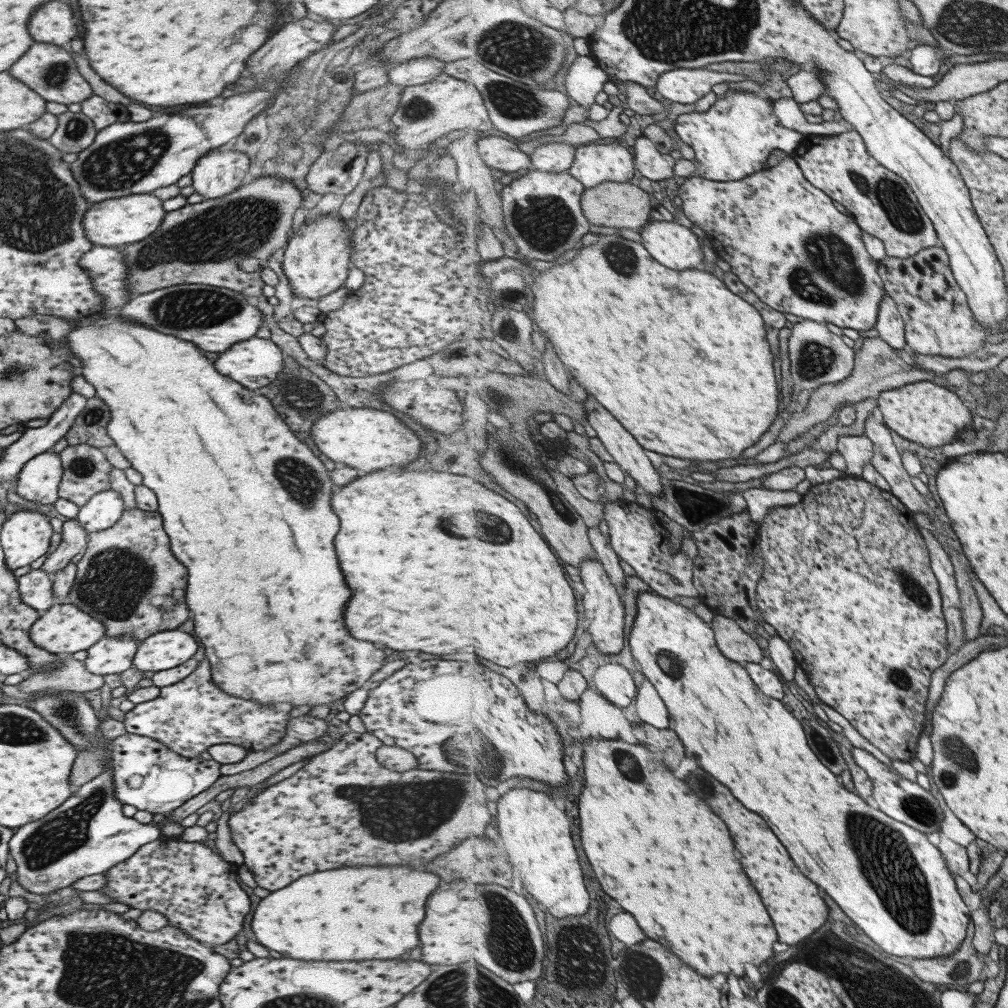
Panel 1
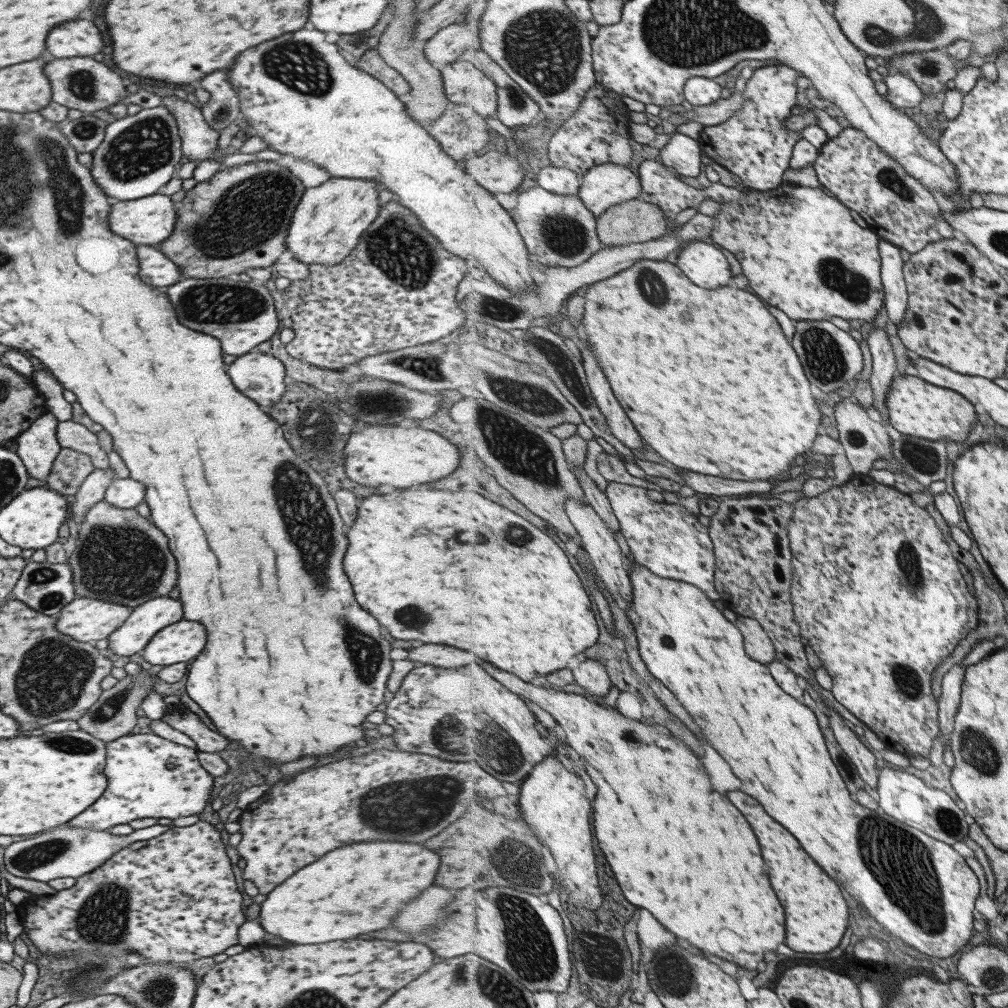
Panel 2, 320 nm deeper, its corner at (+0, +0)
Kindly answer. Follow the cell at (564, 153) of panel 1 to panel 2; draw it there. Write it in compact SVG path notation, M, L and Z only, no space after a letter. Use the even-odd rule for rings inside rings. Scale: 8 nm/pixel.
M552 164L538 170L537 179L537 184L555 194L577 195L583 183L576 172Z

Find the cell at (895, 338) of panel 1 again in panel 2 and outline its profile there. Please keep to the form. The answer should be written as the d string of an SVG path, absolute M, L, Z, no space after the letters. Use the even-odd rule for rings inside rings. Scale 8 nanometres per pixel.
M881 240L882 281L886 288L885 310L891 320L899 326L909 306L909 291L904 274L905 260L901 248L887 240Z

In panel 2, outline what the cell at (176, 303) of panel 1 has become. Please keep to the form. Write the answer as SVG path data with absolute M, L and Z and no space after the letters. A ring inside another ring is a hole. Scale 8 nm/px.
M187 278L187 280L180 280L165 287L164 293L173 306L179 324L217 338L223 354L238 357L251 350L256 350L257 344L269 340L281 326L281 316L274 308L274 302L267 292L267 287L261 282L239 282L239 280L227 280L227 278Z

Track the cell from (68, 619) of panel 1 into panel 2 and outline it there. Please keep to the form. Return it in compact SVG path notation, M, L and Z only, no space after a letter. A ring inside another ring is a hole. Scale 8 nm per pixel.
M75 597L58 612L55 628L76 641L94 643L117 630L131 611L122 604Z

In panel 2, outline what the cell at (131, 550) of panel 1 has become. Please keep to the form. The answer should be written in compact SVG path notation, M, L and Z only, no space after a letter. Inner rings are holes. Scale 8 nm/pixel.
M103 499L96 503L85 512L74 539L75 548L66 560L72 570L75 596L122 604L132 609L151 598L167 597L176 586L176 560L168 549L167 537L134 509L115 508Z

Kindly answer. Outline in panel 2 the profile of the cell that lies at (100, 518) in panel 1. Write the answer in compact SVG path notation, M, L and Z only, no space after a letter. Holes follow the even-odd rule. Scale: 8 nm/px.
M114 478L105 489L102 499L115 508L135 509L144 502L144 490L143 484L132 478Z

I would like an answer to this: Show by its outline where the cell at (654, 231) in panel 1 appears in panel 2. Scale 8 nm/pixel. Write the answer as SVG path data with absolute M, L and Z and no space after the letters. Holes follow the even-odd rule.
M695 241L677 254L677 263L697 286L715 290L732 284L733 272L727 256L712 242Z

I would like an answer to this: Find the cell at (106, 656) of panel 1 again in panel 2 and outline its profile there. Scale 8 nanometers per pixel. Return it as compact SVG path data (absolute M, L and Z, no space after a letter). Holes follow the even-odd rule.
M166 596L136 606L125 622L107 636L108 648L119 656L140 653L150 638L165 626L183 619L182 602Z

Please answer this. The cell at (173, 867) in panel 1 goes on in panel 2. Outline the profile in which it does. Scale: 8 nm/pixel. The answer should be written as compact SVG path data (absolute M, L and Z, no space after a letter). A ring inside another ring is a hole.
M199 820L191 826L172 826L159 836L133 842L91 872L77 877L70 887L49 896L29 896L16 907L23 934L41 954L67 958L94 956L103 962L102 956L123 960L128 952L137 952L147 959L146 964L191 963L237 944L237 929L246 921L241 911L241 894L237 891L219 831Z

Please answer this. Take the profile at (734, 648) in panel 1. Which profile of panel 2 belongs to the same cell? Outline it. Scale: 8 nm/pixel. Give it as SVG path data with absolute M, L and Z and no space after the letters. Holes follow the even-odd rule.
M739 618L734 623L742 630L747 640L747 650L751 650L751 658L759 658L759 662L765 664L777 660L776 646L760 622L751 618Z

